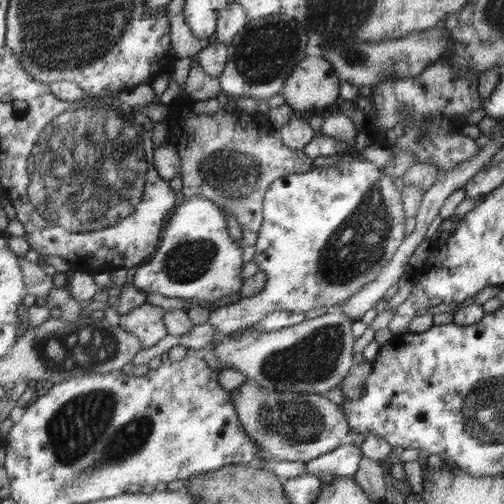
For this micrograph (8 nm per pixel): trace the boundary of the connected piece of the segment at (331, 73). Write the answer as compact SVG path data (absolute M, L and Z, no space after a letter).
M308 54L284 83L285 104L297 113L334 105L334 100L338 100L338 88L342 88L336 74L331 61Z

